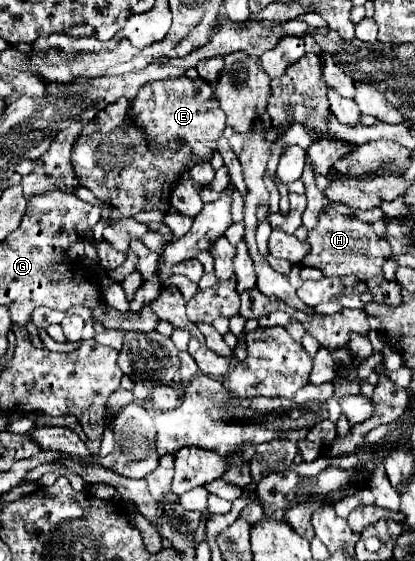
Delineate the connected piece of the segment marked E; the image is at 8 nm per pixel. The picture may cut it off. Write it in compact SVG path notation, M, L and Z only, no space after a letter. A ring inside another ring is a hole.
M187 76L167 78L145 84L131 102L131 116L135 124L143 126L151 136L151 148L179 148L187 144L193 154L209 160L217 148L217 140L225 128L225 114L221 112L215 92L203 80L189 80Z

